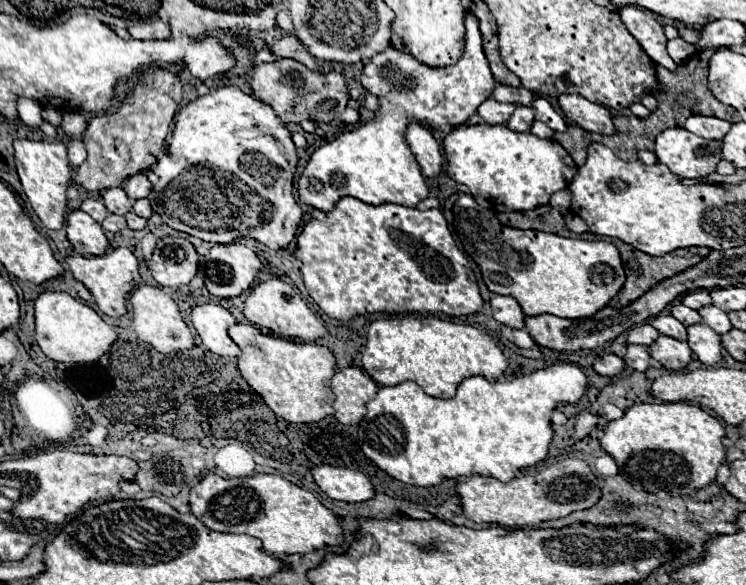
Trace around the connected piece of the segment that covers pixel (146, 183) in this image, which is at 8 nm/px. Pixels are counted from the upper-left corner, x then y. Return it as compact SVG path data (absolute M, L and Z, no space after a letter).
M140 172L140 174L130 176L130 178L122 184L122 188L124 188L124 192L126 192L132 200L138 200L138 198L146 198L146 196L150 194L152 184L150 184L150 180Z

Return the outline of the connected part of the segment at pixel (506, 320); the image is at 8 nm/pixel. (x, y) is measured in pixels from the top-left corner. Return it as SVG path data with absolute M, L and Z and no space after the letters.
M494 294L490 304L492 304L492 316L500 324L510 326L510 328L524 328L526 314L522 312L520 304L512 296L496 296Z

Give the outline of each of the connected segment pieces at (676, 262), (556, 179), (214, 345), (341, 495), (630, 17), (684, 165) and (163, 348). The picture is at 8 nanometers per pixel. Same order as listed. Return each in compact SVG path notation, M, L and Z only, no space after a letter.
M612 238L610 242L620 250L620 256L622 256L622 262L624 262L624 270L626 270L626 284L620 290L620 294L610 300L612 308L624 308L624 306L628 306L630 302L634 302L640 296L644 296L650 288L654 288L656 284L660 284L662 280L672 278L672 276L680 274L682 270L688 270L690 266L696 266L704 256L710 254L708 248L692 248L684 256L680 252L670 252L670 254L664 254L664 256L650 256L650 254L644 254L644 252L632 248L630 244L626 244L626 242L618 240L618 238Z
M502 124L456 126L444 136L442 146L448 176L458 184L466 184L476 200L488 200L480 204L494 212L532 210L548 204L550 196L566 188L578 170L570 154L556 140L542 140L530 132L512 132Z
M216 304L196 306L192 308L190 320L198 336L202 338L202 344L210 352L218 356L240 356L240 348L232 342L232 338L226 332L230 324L236 322L234 316L226 308L216 306Z
M322 464L312 470L312 476L316 484L334 500L366 502L376 494L374 484L360 470Z
M624 6L620 8L620 18L630 30L630 34L640 42L640 46L658 66L676 70L676 62L666 52L664 28L650 12L636 6Z
M670 128L656 136L656 156L680 178L704 178L722 160L718 140L700 138L686 128Z
M144 284L130 296L130 304L132 304L132 310L134 310L132 326L134 326L136 336L140 340L144 340L146 344L154 346L158 352L168 354L168 352L188 350L188 348L194 346L194 336L192 336L190 328L184 324L176 302L162 288L154 288L154 286Z

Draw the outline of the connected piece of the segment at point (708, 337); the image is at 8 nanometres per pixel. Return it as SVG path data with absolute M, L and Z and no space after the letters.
M708 324L688 326L688 346L702 364L714 366L722 358L722 338Z

